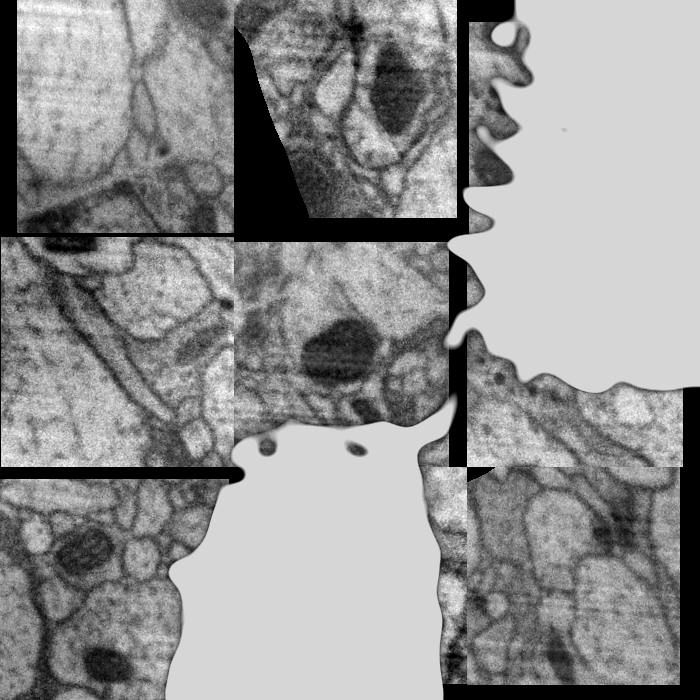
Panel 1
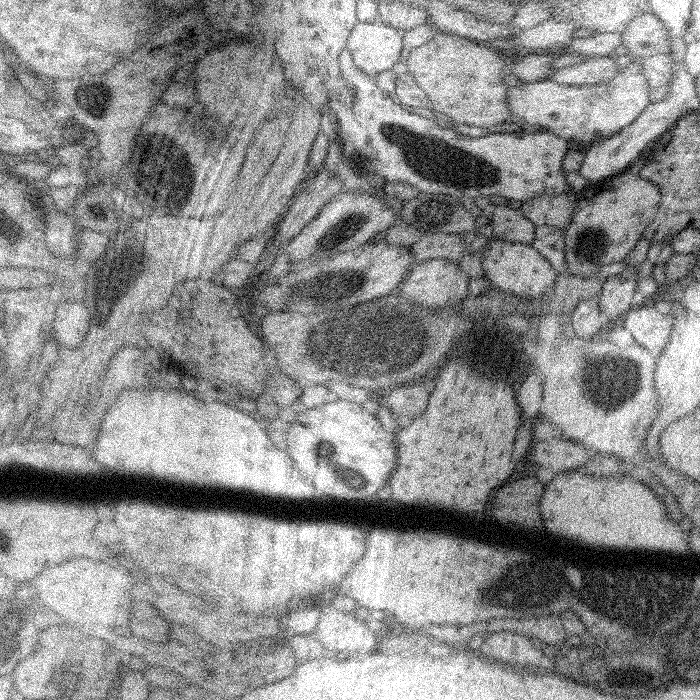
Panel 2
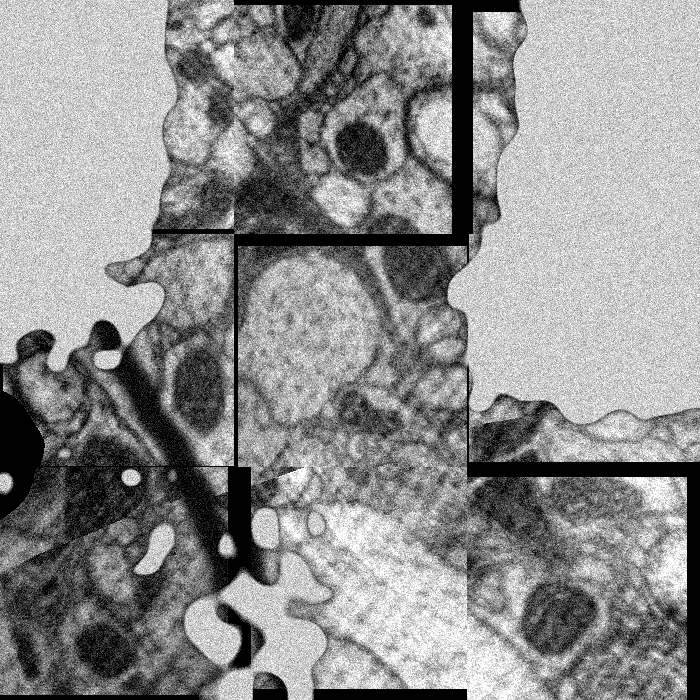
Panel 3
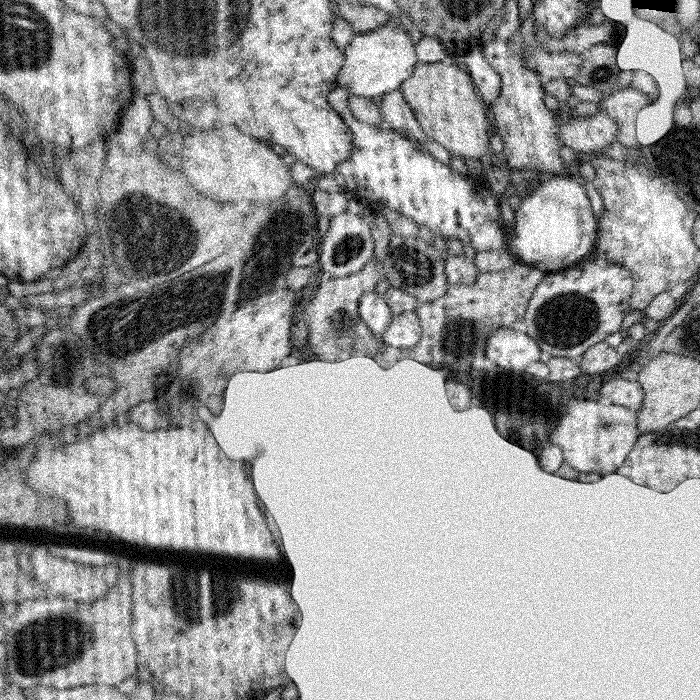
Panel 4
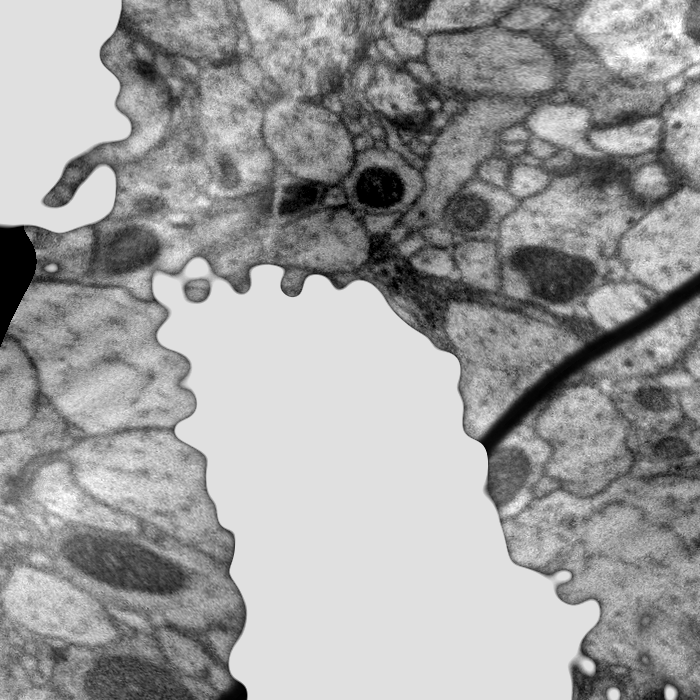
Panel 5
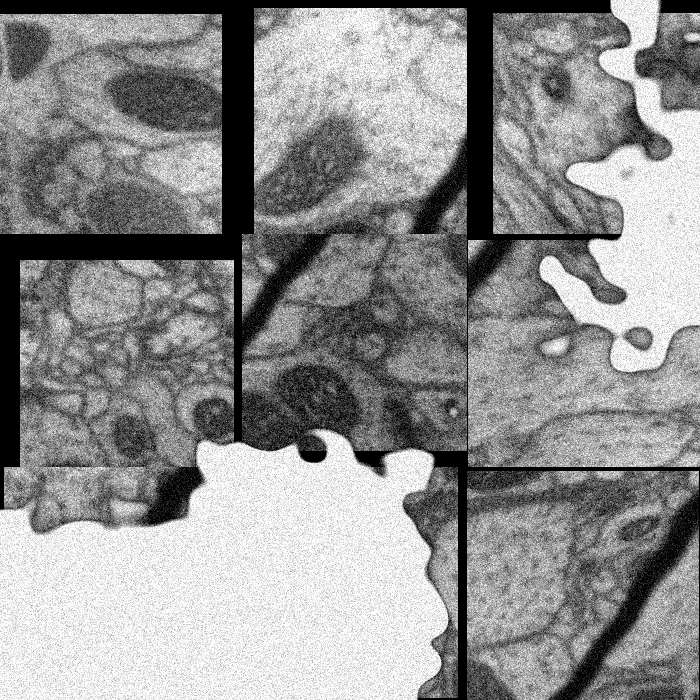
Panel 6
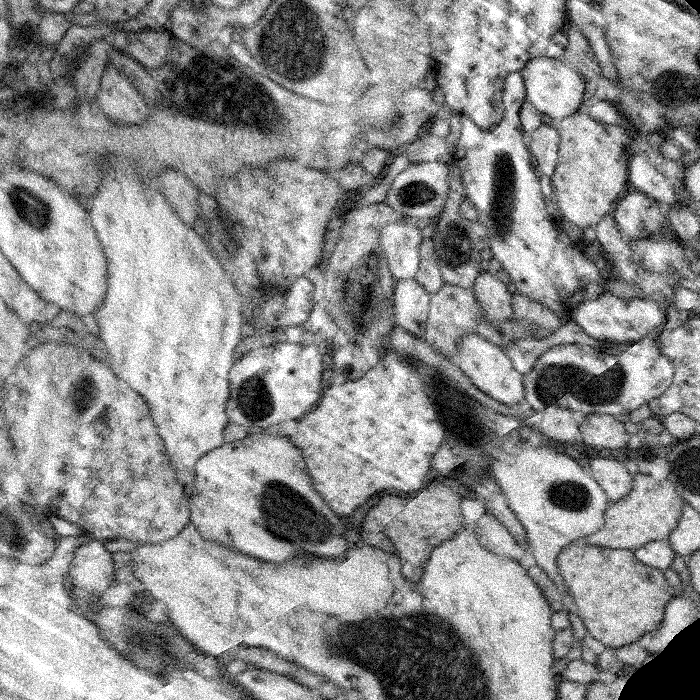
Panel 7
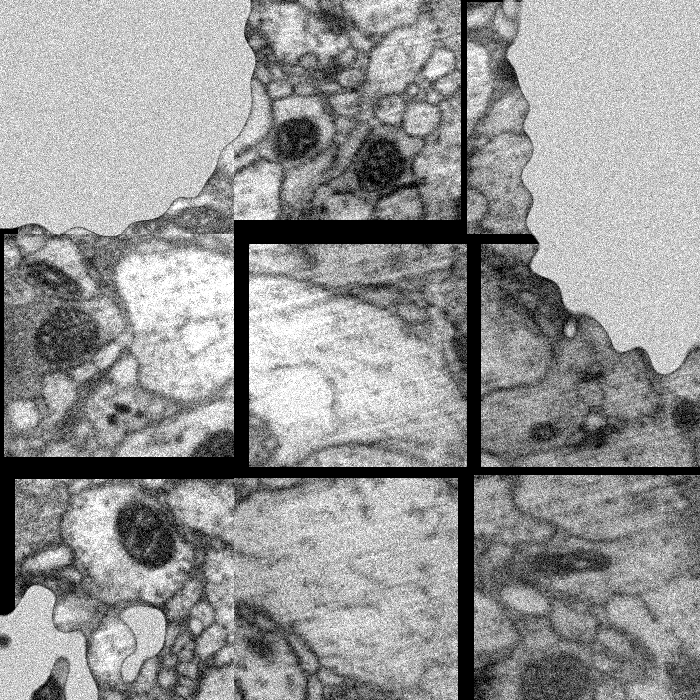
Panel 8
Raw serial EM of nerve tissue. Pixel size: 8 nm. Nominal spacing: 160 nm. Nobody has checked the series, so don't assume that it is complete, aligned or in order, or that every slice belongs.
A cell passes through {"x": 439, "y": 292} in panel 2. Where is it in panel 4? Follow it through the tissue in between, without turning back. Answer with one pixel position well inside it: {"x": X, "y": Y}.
{"x": 406, "y": 332}

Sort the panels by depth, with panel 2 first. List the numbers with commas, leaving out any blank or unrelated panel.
2, 7, 4, 3, 6, 5, 8, 1

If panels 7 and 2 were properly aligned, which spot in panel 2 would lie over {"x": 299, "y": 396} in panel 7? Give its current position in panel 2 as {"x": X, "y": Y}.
{"x": 374, "y": 456}

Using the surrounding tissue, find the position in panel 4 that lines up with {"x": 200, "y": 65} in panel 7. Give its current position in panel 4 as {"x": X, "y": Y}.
{"x": 98, "y": 333}

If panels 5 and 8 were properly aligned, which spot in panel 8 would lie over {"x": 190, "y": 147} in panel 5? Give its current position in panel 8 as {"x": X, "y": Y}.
{"x": 565, "y": 372}

